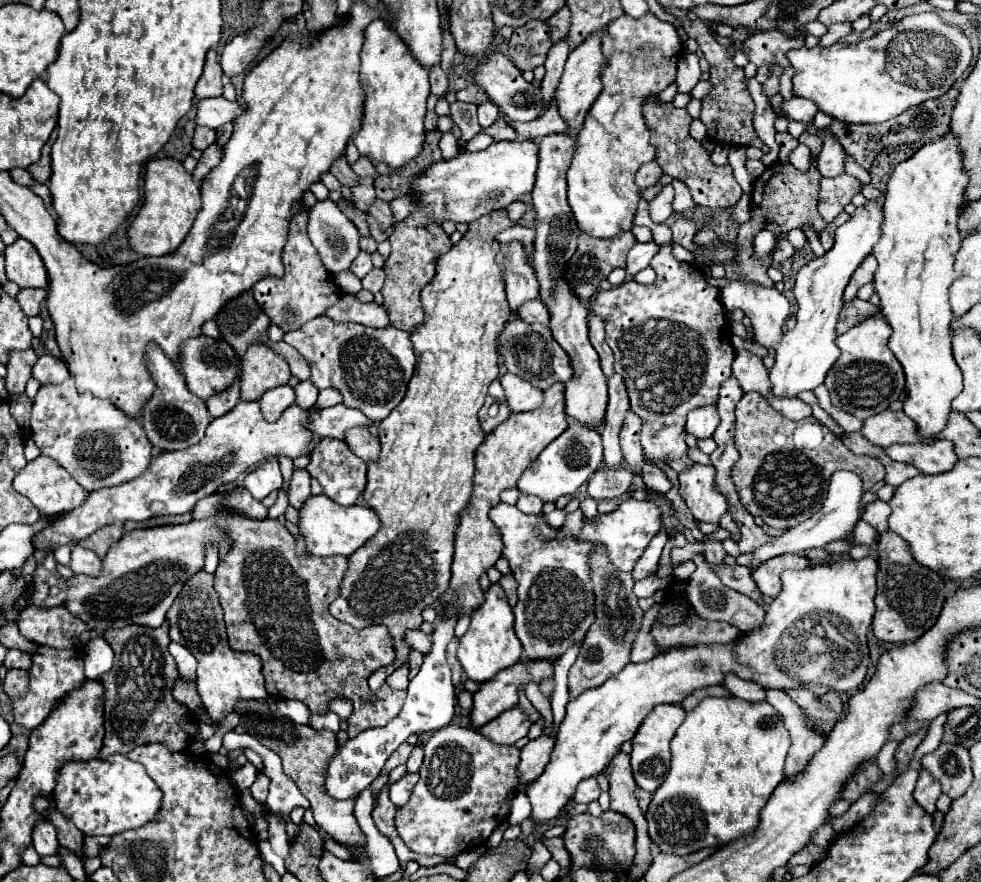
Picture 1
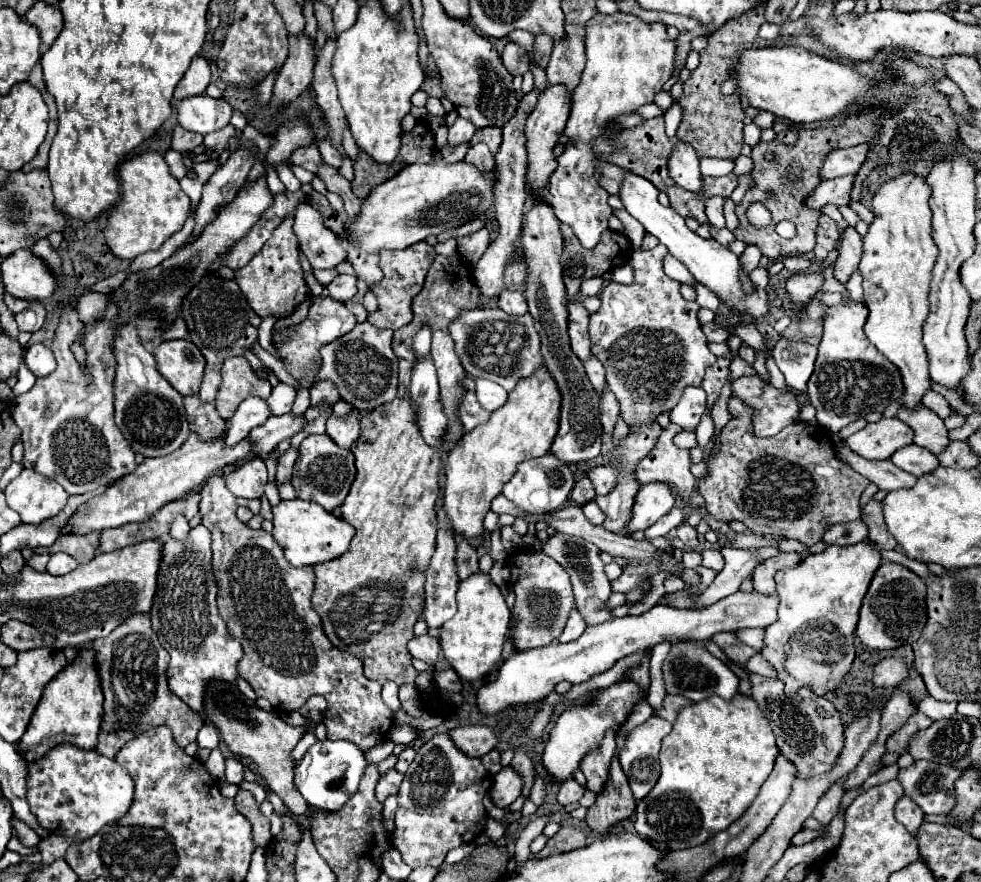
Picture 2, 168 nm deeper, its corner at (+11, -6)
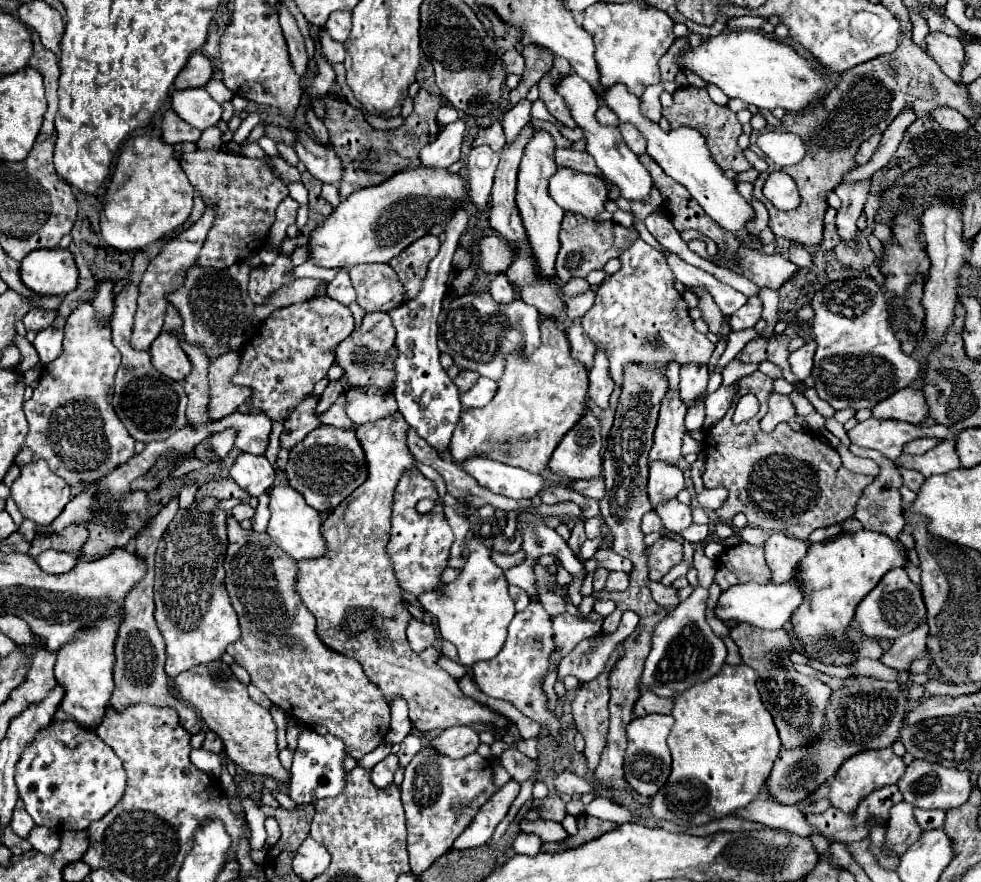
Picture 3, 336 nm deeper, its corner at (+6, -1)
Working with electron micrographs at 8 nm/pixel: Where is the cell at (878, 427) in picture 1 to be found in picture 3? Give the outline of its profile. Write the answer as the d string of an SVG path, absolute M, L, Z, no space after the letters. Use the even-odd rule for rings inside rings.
M876 418L858 422L848 432L848 438L852 444L858 444L862 448L874 448L892 460L898 460L906 442L922 438L922 436L936 436L938 439L948 438L948 440L956 438L952 430L946 430L940 424L930 428L920 428L900 420L876 420Z

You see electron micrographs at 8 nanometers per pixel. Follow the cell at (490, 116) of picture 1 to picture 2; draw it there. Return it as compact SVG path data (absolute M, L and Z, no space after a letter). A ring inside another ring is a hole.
M457 119L451 127L449 127L449 137L447 137L447 143L455 145L455 143L463 143L463 141L469 141L473 137L473 133L477 131L477 127L467 121L467 119Z

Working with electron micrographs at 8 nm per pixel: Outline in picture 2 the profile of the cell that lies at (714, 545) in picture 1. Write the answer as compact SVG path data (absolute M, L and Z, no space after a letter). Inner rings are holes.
M681 523L679 527L677 527L677 537L685 543L685 547L689 547L689 549L697 549L699 547L699 539L697 539L697 531L695 531L695 527L691 527L691 525L687 525L687 523Z

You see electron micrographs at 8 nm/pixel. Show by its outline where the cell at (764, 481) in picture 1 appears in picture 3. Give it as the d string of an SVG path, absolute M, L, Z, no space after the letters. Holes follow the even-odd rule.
M756 370L750 376L740 378L738 384L740 384L740 392L738 392L736 400L742 394L752 392L760 402L760 410L748 422L734 424L732 422L732 414L734 414L734 406L736 406L736 400L734 400L734 404L726 412L726 416L714 428L706 430L708 434L704 436L704 450L708 450L708 454L706 454L706 470L702 474L704 486L706 488L724 486L730 492L726 504L722 508L718 508L716 514L724 522L730 522L734 514L742 512L742 514L746 514L750 526L756 526L756 528L762 528L762 530L772 530L772 532L782 532L782 534L788 534L790 538L798 538L798 540L808 540L808 536L816 528L828 528L832 524L842 524L844 520L852 518L854 516L854 506L860 498L860 492L874 478L866 476L866 474L854 474L854 472L846 470L842 466L840 454L834 448L830 448L828 444L824 444L812 432L810 434L796 434L784 422L778 424L778 428L774 428L772 432L762 432L758 422L764 416L764 412L768 410L768 396L774 390L772 388L772 378L768 378L760 370Z

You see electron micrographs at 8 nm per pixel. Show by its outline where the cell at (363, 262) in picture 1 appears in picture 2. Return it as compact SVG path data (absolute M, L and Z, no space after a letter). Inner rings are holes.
M337 275L331 285L327 287L329 289L329 295L341 303L349 301L355 293L357 293L357 285L355 285L355 275Z

